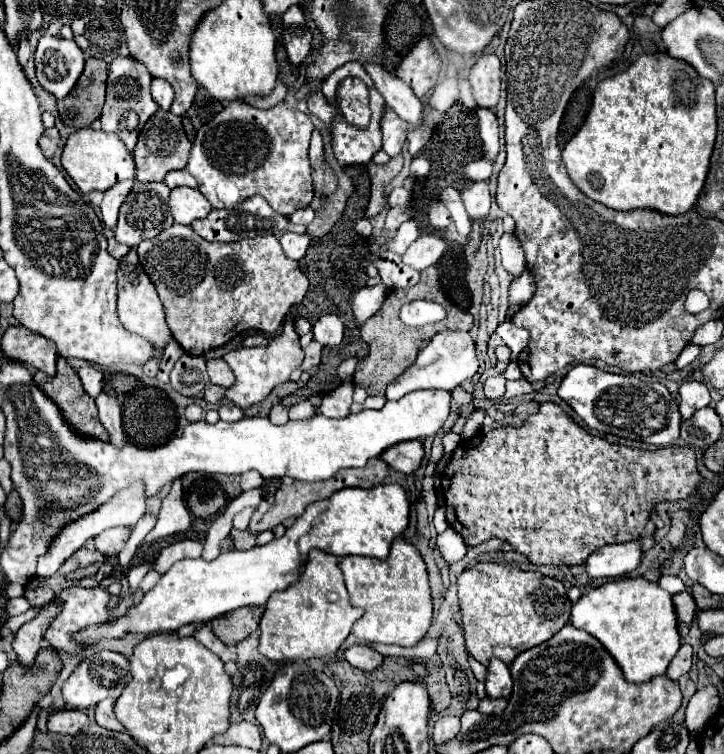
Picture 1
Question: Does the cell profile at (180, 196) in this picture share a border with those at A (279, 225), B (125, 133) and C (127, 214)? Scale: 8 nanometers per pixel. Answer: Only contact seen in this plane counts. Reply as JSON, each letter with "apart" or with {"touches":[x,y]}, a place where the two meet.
{"A":{"touches":[203,217]},"B":"apart","C":{"touches":[169,207]}}

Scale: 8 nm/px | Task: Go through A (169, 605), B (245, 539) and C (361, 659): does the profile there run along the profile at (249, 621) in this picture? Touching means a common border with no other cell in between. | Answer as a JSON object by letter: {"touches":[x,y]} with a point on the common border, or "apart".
{"A":{"touches":[234,610]},"B":"apart","C":"apart"}

